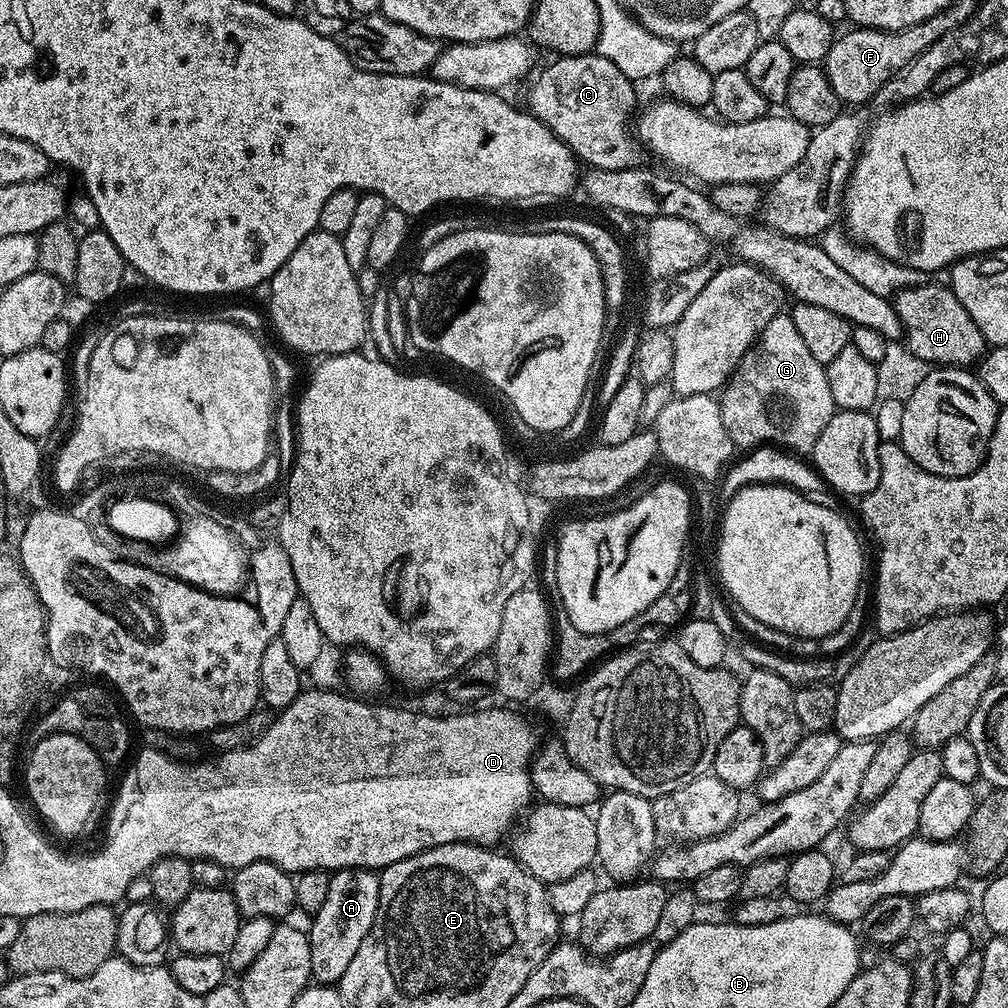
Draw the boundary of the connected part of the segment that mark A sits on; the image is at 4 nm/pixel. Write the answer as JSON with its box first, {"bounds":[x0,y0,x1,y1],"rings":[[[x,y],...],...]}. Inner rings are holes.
{"bounds":[307,868,380,986],"rings":[[[341,868],[333,871],[330,875],[330,891],[322,910],[318,910],[311,917],[312,928],[307,929],[308,941],[310,942],[310,970],[312,980],[318,984],[329,986],[339,985],[342,974],[353,960],[358,946],[362,946],[362,938],[374,926],[374,914],[378,910],[378,890],[380,889],[380,877],[371,868]]]}

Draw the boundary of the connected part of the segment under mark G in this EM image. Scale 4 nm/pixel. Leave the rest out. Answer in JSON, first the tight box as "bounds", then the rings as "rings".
{"bounds":[718,312,838,454],"rings":[[[781,312],[770,322],[766,322],[766,330],[762,330],[760,339],[752,349],[744,355],[744,359],[736,371],[728,377],[718,396],[722,410],[722,422],[730,434],[733,445],[737,449],[751,450],[761,445],[775,445],[793,454],[811,453],[814,442],[818,442],[818,434],[826,430],[826,422],[835,416],[838,409],[834,398],[830,398],[830,382],[825,365],[819,364],[810,354],[806,342],[794,326],[789,313]]]}

